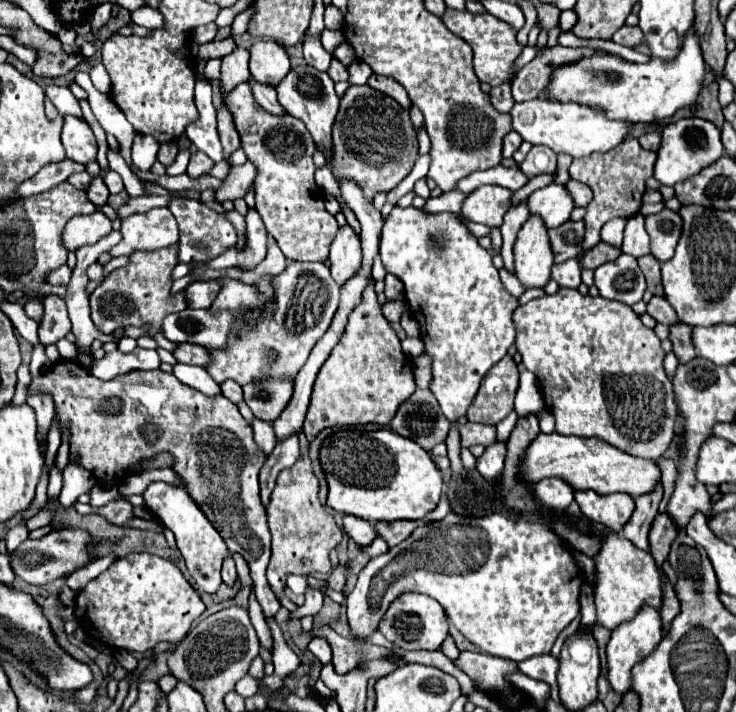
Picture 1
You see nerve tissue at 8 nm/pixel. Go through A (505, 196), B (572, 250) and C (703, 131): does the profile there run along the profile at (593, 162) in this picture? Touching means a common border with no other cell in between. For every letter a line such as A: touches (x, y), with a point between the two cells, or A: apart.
A: apart
B: touches (584, 236)
C: touches (654, 164)

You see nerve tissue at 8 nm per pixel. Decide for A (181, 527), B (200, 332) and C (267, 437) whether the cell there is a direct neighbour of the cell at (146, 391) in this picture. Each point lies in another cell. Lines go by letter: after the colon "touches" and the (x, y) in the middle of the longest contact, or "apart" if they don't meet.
A: touches (205, 516)
B: apart
C: touches (255, 441)

